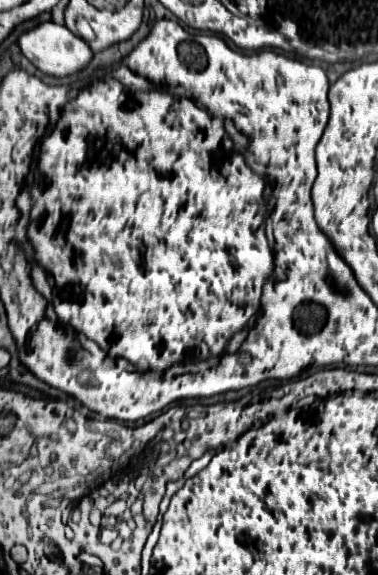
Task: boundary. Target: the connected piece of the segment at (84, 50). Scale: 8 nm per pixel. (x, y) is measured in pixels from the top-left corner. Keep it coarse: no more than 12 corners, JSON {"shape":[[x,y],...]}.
{"shape":[[52,21],[18,37],[22,55],[44,75],[66,77],[90,47]]}

